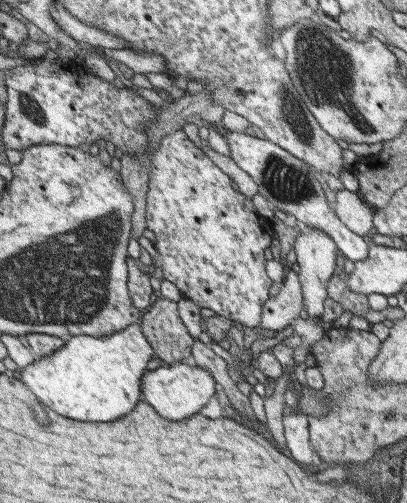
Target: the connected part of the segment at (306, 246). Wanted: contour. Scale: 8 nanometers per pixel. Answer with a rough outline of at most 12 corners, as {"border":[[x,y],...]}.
{"border":[[326,231],[295,239],[306,312],[320,318],[329,296],[334,246]]}

